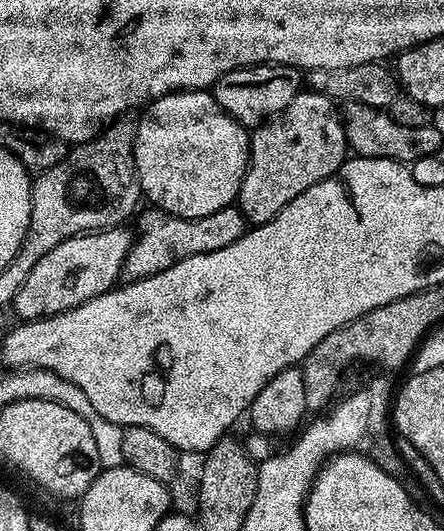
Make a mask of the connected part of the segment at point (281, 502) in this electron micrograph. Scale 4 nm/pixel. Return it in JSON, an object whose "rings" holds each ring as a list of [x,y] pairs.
{"rings":[[[355,392],[343,403],[338,402],[328,413],[314,418],[317,419],[314,423],[309,425],[307,423],[296,436],[298,439],[286,451],[278,450],[271,457],[257,464],[257,484],[255,485],[257,507],[263,507],[263,509],[293,507],[293,503],[299,503],[299,499],[305,499],[309,495],[313,479],[326,459],[338,453],[345,453],[345,443],[353,443],[356,448],[360,448],[362,444],[358,441],[357,435],[365,431],[365,419],[370,420],[371,403],[374,398],[374,392]]]}

